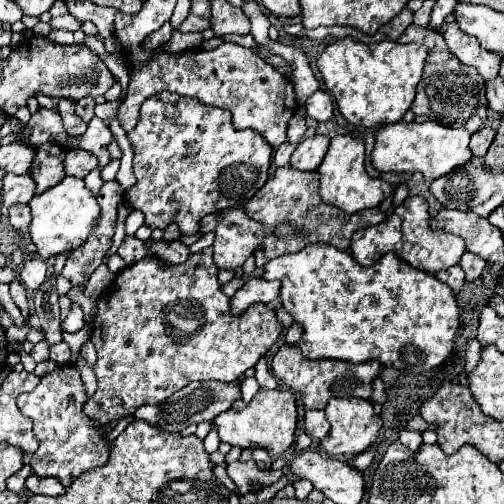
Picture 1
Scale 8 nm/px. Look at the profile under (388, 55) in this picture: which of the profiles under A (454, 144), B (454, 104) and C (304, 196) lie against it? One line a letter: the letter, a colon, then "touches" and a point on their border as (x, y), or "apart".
A: touches (388, 123)
B: touches (423, 66)
C: apart

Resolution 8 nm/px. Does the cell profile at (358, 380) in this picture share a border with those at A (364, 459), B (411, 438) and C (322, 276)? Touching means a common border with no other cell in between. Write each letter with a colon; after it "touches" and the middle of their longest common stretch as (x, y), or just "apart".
A: apart
B: apart
C: touches (339, 359)

